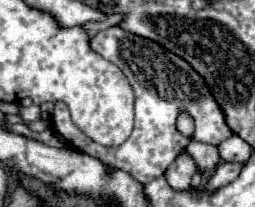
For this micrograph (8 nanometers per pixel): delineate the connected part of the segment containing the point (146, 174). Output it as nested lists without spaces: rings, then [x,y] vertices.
[[[114,26],[114,28],[106,28],[106,30],[98,32],[92,38],[90,48],[94,52],[98,52],[102,58],[106,58],[108,62],[116,64],[124,72],[124,76],[130,80],[134,94],[136,94],[134,130],[132,130],[130,138],[116,148],[96,144],[94,140],[90,140],[84,132],[80,132],[74,126],[74,122],[70,120],[70,112],[68,112],[66,104],[56,102],[54,104],[54,116],[52,116],[52,128],[56,134],[60,134],[66,140],[68,146],[82,150],[82,152],[102,160],[104,164],[126,170],[138,182],[148,184],[150,180],[162,176],[166,172],[166,168],[176,160],[176,156],[190,142],[190,138],[182,136],[176,128],[176,120],[178,120],[180,112],[190,114],[190,118],[194,120],[196,128],[194,128],[192,140],[218,146],[220,142],[228,140],[234,134],[232,128],[226,124],[224,110],[214,100],[206,80],[184,58],[162,48],[158,42],[152,42],[148,38],[126,32],[120,26]]]

